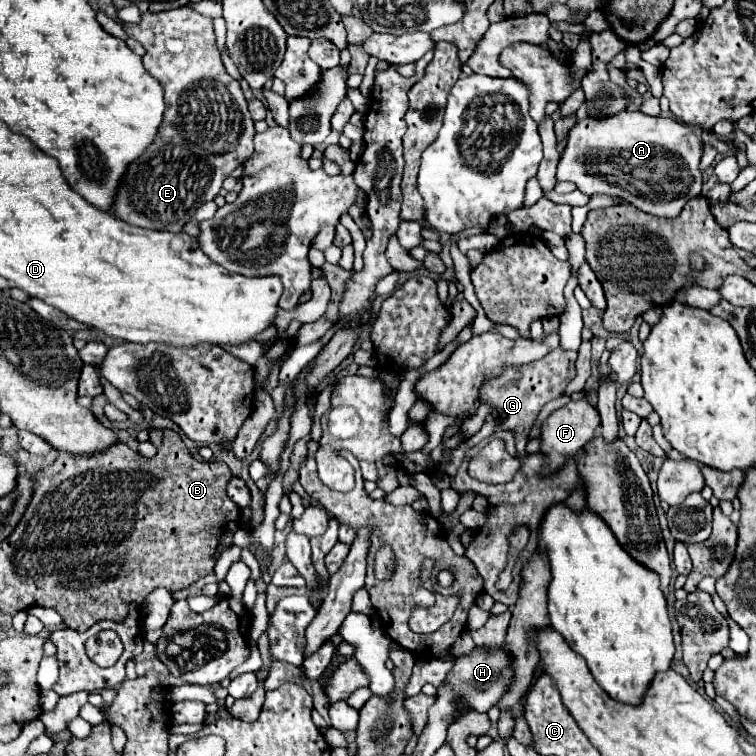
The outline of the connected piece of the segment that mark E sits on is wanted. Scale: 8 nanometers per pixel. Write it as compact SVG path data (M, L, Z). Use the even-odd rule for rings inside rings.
M186 5L162 13L144 13L140 23L122 23L122 27L128 37L144 45L146 55L142 57L143 65L164 87L166 111L156 141L138 161L130 165L124 181L120 183L114 203L114 215L136 227L180 233L182 227L194 217L196 209L202 203L212 201L222 189L224 179L236 167L240 167L246 157L252 155L252 137L256 133L254 121L248 113L240 83L226 73L220 61L220 49L216 45L210 17L204 17L196 13L190 5Z

